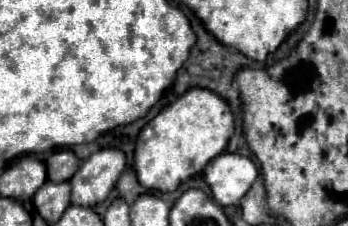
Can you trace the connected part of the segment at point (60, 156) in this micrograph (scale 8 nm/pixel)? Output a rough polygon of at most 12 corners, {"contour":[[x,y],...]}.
{"contour":[[72,150],[52,152],[46,160],[48,180],[66,182],[80,160]]}

